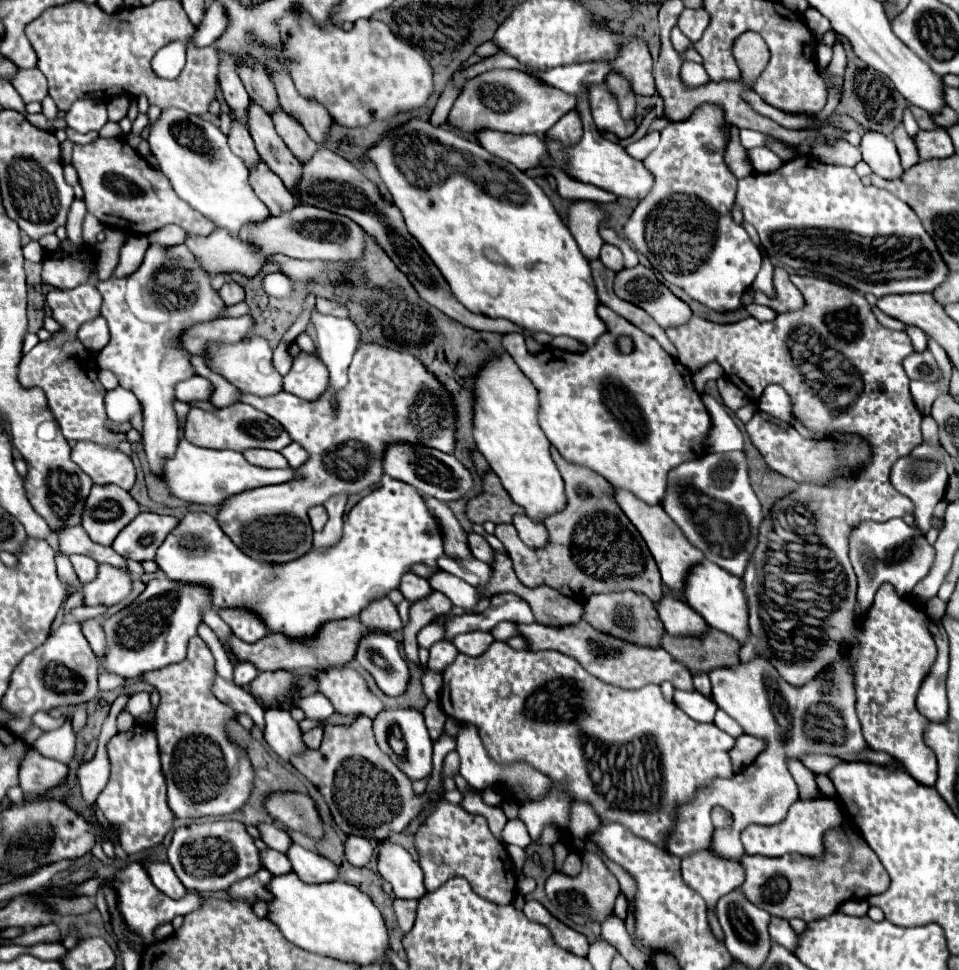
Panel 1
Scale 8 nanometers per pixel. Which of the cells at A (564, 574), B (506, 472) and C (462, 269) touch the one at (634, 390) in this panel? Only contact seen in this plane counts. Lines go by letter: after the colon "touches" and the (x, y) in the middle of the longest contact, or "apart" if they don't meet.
A: touches (583, 466)
B: touches (537, 394)
C: touches (603, 333)

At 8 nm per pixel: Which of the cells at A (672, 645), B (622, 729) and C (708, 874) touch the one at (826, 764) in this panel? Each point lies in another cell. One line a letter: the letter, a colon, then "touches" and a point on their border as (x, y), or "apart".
A: touches (724, 667)
B: touches (692, 800)
C: touches (721, 856)

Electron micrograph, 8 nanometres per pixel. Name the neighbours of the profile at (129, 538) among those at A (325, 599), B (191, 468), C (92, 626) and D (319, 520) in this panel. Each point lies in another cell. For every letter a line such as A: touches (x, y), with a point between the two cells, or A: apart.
A: touches (164, 539)
B: apart
C: apart
D: apart

